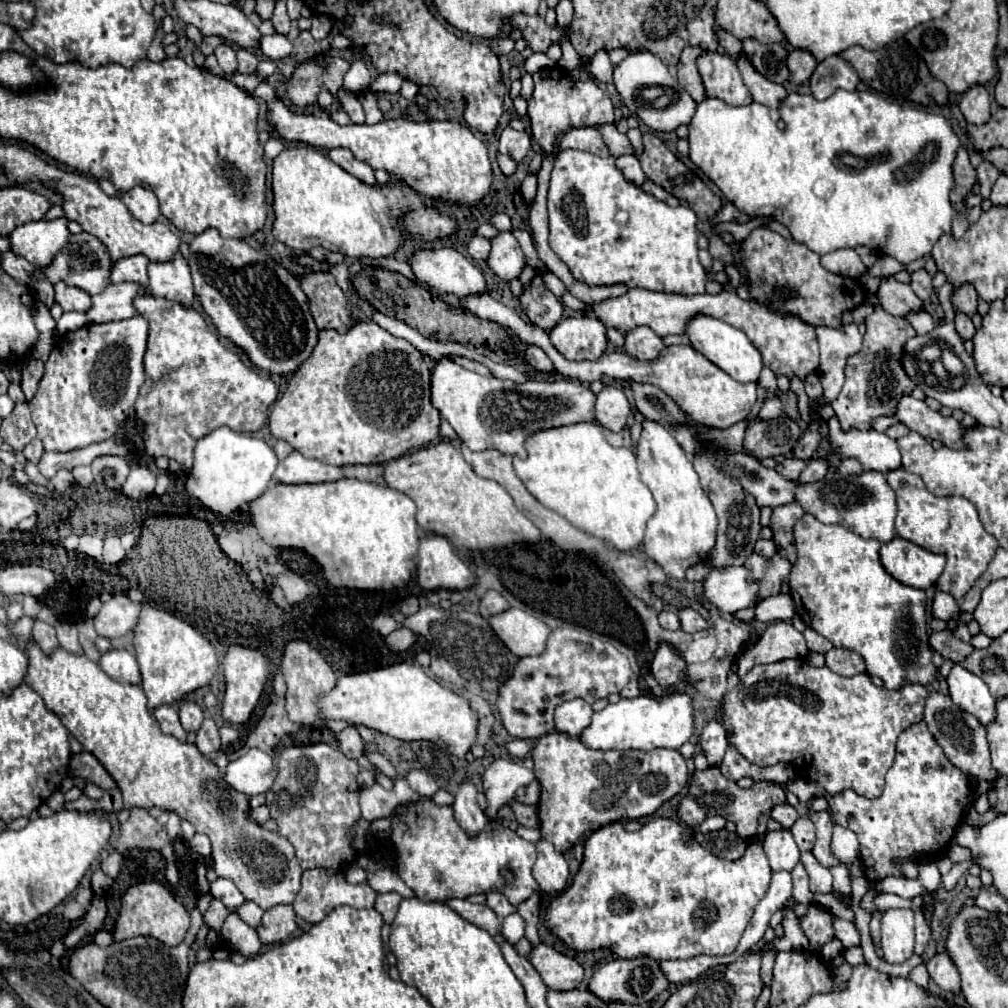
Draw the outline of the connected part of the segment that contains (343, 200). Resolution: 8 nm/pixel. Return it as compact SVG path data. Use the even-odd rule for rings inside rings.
M311 146L287 148L273 160L271 190L273 190L273 212L275 212L273 236L285 246L289 246L291 250L307 252L315 246L323 246L331 252L341 252L349 258L361 258L361 256L381 258L381 256L391 256L397 250L397 246L403 240L401 228L407 228L411 234L419 234L423 240L437 240L437 238L443 240L453 234L455 222L441 212L443 208L441 202L429 200L401 182L381 190L373 186L365 186L355 176L345 172L341 166L337 166L335 162L331 162L327 156L323 156L319 150Z

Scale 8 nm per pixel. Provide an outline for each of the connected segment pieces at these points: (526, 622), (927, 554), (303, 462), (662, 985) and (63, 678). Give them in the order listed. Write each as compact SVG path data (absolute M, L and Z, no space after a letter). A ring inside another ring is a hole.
M517 608L491 616L489 624L503 644L519 658L541 654L541 650L545 650L547 636L551 634L551 630L539 618L533 618Z
M893 538L881 546L881 562L899 582L927 590L945 568L945 554L935 554L905 538Z
M293 450L285 460L279 462L273 480L283 484L317 484L317 482L335 482L343 478L343 470L319 460L305 458Z
M639 956L633 960L623 960L623 958L611 960L605 966L601 966L589 982L589 990L593 994L597 994L601 1000L605 1000L605 1002L621 1000L621 1002L633 1002L633 1004L653 1000L663 990L667 990L667 986L669 986L669 980L661 970L659 960L647 958L647 956Z
M27 644L25 650L29 656L29 672L25 684L41 694L49 710L53 710L61 718L71 736L77 738L81 746L109 770L113 780L119 784L125 808L157 806L161 810L175 812L183 820L189 820L197 832L209 836L213 846L213 870L217 872L217 876L233 880L245 900L253 900L263 910L293 902L299 890L301 866L289 840L279 832L261 828L247 816L249 796L233 790L225 782L225 774L217 768L217 764L209 756L199 752L195 744L181 742L175 736L161 732L159 722L147 708L147 698L141 686L125 686L121 682L115 682L99 668L99 664L87 660L85 656L65 652L63 648L57 648L51 656L45 656L37 644Z

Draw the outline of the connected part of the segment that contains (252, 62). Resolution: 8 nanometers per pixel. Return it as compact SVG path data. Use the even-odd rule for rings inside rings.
M235 48L235 54L237 54L237 62L239 62L239 72L253 74L257 68L257 56L247 48Z

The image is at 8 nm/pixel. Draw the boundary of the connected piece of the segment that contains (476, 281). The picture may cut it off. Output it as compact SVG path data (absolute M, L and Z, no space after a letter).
M437 248L437 250L415 250L409 258L409 266L413 270L413 274L425 282L427 286L439 290L439 292L447 292L447 294L455 294L455 296L465 296L465 294L481 294L487 292L487 284L483 274L479 272L479 268L475 268L463 254L459 254L455 248Z

